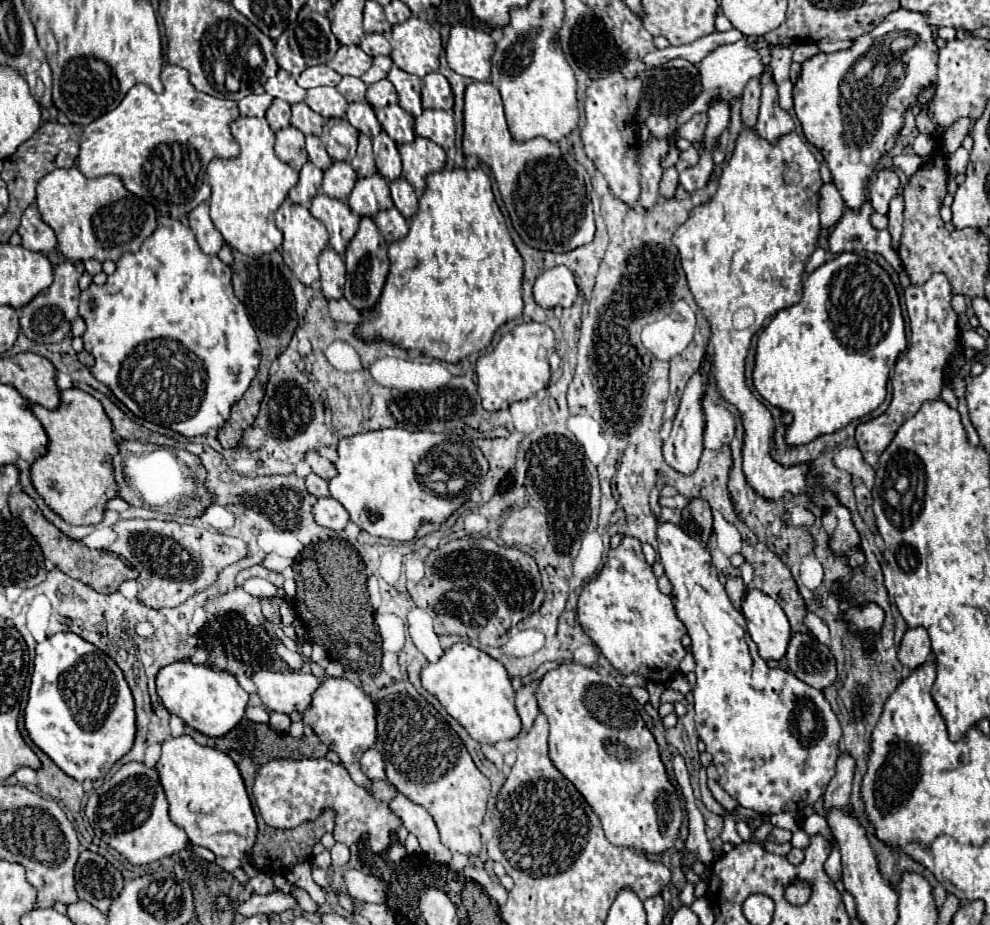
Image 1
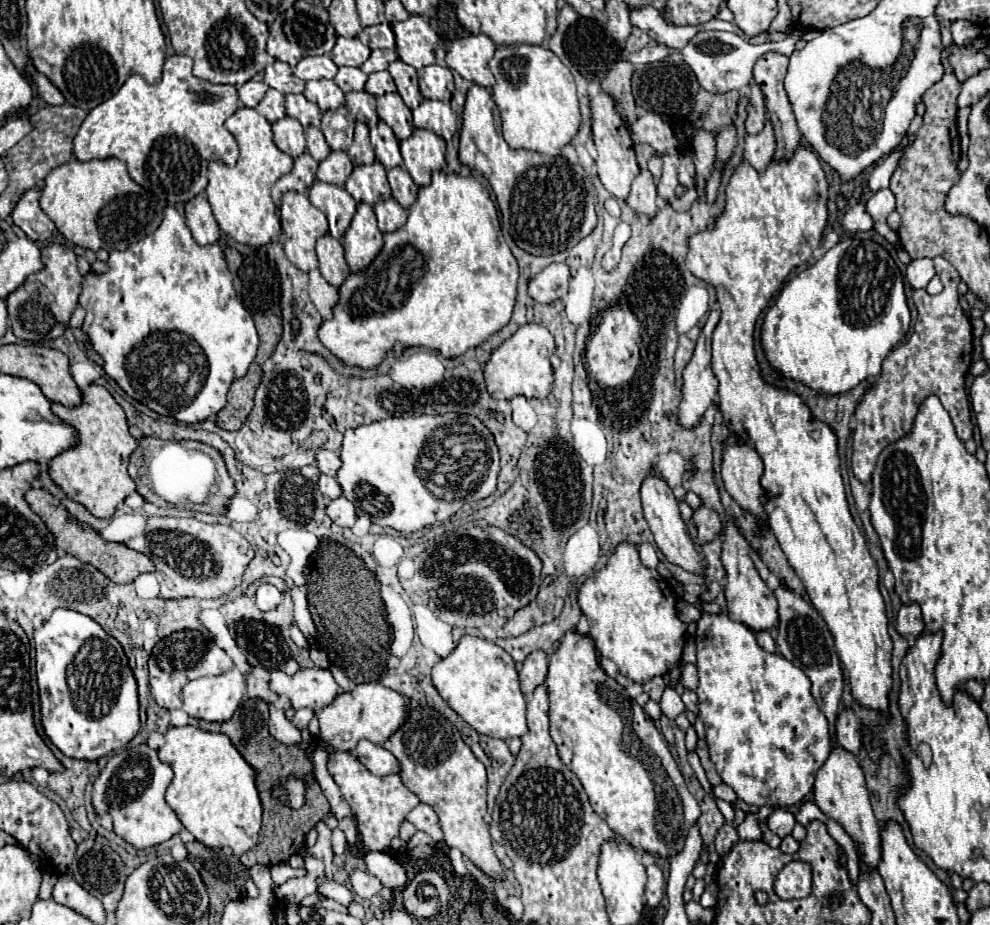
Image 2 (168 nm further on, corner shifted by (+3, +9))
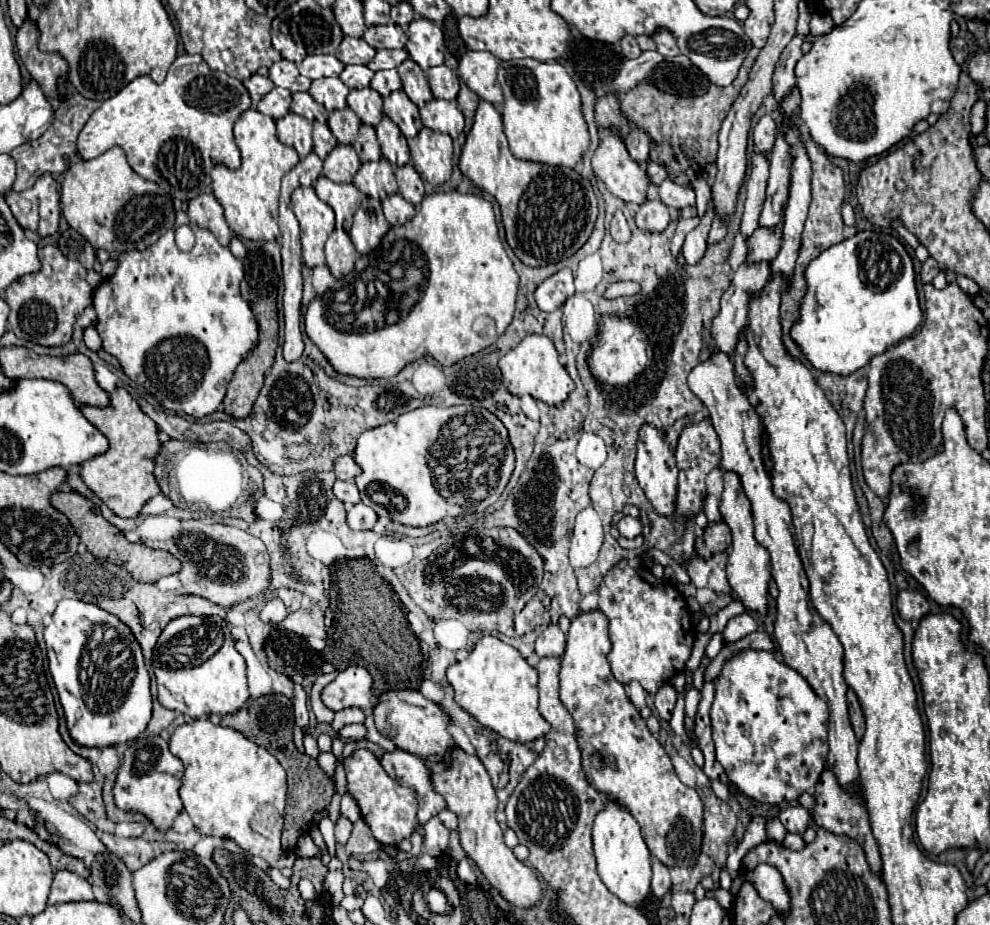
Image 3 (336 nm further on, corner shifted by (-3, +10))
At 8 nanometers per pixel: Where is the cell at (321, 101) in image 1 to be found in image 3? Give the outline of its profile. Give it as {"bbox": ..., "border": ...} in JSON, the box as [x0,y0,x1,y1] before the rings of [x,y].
{"bbox":[308,78,350,112],"border":[[[318,78],[312,82],[308,92],[318,104],[324,104],[326,110],[332,112],[346,108],[346,96],[350,88],[340,78]]]}

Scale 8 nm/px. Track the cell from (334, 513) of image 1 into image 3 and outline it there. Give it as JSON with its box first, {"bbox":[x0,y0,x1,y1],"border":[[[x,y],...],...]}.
{"bbox":[348,504,378,530],"border":[[[356,504],[348,510],[348,524],[354,530],[372,530],[372,526],[376,524],[378,516],[372,508],[368,508],[366,504]]]}

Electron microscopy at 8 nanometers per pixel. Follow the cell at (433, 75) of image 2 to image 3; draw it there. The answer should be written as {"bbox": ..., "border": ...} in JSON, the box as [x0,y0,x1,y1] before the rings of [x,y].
{"bbox":[426,66,460,100],"border":[[[434,66],[426,72],[432,95],[436,100],[454,100],[460,88],[460,80],[458,74],[454,70],[450,70],[448,66]]]}

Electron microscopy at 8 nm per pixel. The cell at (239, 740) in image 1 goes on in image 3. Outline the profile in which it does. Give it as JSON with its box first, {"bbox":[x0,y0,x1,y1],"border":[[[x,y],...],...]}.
{"bbox":[222,694,334,850],"border":[[[268,694],[258,700],[250,700],[238,712],[226,714],[222,718],[222,726],[238,730],[248,740],[254,740],[258,746],[266,748],[272,756],[278,758],[278,762],[288,772],[288,800],[286,800],[286,816],[284,816],[284,830],[282,830],[282,848],[294,850],[298,838],[310,830],[308,826],[314,814],[330,804],[330,798],[334,794],[334,784],[324,774],[324,770],[318,766],[314,758],[300,754],[294,746],[292,742],[292,730],[294,730],[292,700],[282,694]]]}

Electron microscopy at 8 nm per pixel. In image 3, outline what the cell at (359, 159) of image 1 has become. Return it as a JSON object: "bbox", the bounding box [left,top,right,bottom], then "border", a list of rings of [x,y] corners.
{"bbox":[352,126,382,162],"border":[[[362,126],[358,138],[354,140],[352,146],[354,146],[354,150],[358,152],[358,156],[360,156],[362,162],[380,160],[380,158],[382,158],[382,154],[380,154],[380,144],[378,144],[378,138],[376,138],[376,130],[374,130],[372,126]]]}

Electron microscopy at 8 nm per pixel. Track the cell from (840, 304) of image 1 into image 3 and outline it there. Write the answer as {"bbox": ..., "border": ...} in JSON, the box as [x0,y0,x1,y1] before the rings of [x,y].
{"bbox":[790,230,922,376],"border":[[[864,230],[840,244],[834,244],[810,262],[806,268],[806,282],[808,292],[800,306],[800,320],[792,326],[790,336],[818,370],[848,376],[850,372],[866,366],[876,354],[882,354],[894,342],[908,338],[922,322],[912,258],[904,244],[892,234]]]}

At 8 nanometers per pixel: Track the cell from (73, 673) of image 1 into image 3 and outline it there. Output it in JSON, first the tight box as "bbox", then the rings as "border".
{"bbox":[44,598,152,748],"border":[[[64,598],[58,602],[56,612],[52,614],[52,624],[44,628],[44,640],[48,648],[50,672],[66,712],[68,732],[78,744],[94,748],[118,746],[134,740],[146,730],[152,714],[150,674],[144,666],[142,648],[124,622],[96,604],[88,604],[76,598]]]}

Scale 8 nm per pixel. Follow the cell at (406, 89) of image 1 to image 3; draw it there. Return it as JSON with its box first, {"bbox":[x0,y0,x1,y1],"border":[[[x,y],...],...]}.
{"bbox":[398,58,434,108],"border":[[[410,58],[404,60],[398,66],[398,74],[402,80],[404,92],[410,96],[410,100],[414,100],[414,104],[418,104],[418,108],[422,108],[422,104],[426,104],[434,98],[430,92],[426,74],[422,72],[422,68],[414,60],[410,60]]]}

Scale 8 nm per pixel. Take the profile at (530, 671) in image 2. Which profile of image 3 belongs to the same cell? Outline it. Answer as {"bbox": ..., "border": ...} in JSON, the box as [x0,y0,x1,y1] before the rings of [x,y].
{"bbox":[536,624,566,656],"border":[[[550,624],[536,638],[536,654],[542,656],[562,656],[566,646],[566,636],[558,624]]]}

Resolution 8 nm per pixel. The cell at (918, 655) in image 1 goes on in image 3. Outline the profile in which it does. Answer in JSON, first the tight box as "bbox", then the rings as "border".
{"bbox":[896,590,930,620],"border":[[[902,590],[896,598],[898,612],[904,620],[922,620],[930,612],[930,604],[918,590]]]}

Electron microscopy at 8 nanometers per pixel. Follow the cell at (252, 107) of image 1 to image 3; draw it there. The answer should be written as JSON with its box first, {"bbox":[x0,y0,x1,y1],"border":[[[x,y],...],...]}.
{"bbox":[244,74,274,102],"border":[[[252,74],[250,78],[246,78],[244,86],[248,88],[248,92],[252,96],[252,102],[258,102],[264,94],[268,94],[274,88],[272,80],[266,78],[266,76],[260,76],[260,74]]]}

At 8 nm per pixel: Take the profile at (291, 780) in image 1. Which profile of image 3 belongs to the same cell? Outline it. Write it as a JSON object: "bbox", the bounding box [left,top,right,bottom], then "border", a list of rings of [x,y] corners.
{"bbox":[346,750,424,846],"border":[[[356,750],[346,758],[346,778],[348,794],[358,802],[364,822],[370,826],[374,838],[384,846],[398,846],[404,838],[410,838],[414,832],[424,836],[424,828],[416,818],[416,796],[412,788],[404,788],[394,782],[382,768],[380,760],[370,750]]]}

